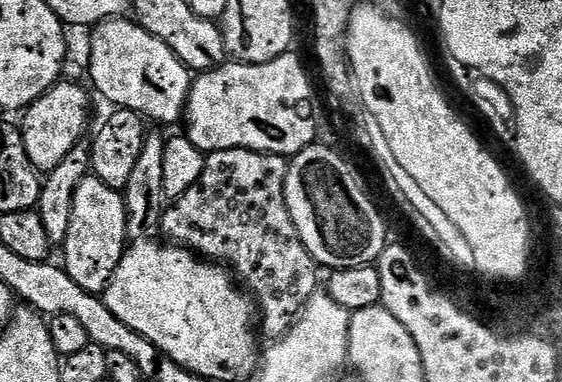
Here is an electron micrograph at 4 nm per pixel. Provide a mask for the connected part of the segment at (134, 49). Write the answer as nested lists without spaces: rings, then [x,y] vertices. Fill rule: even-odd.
[[[130,19],[102,21],[93,26],[90,39],[88,77],[94,80],[95,87],[107,97],[103,98],[111,106],[130,109],[151,122],[163,121],[166,125],[183,120],[192,73],[165,43]]]

